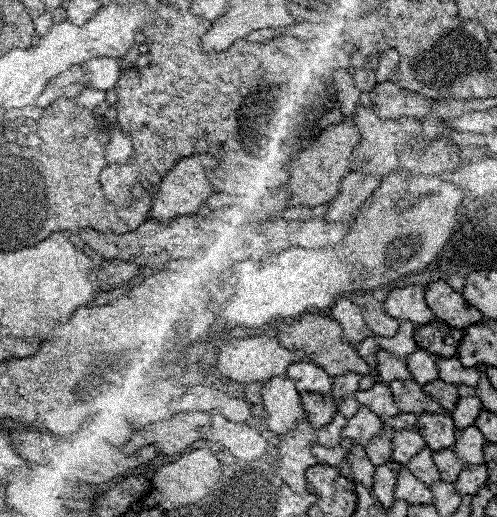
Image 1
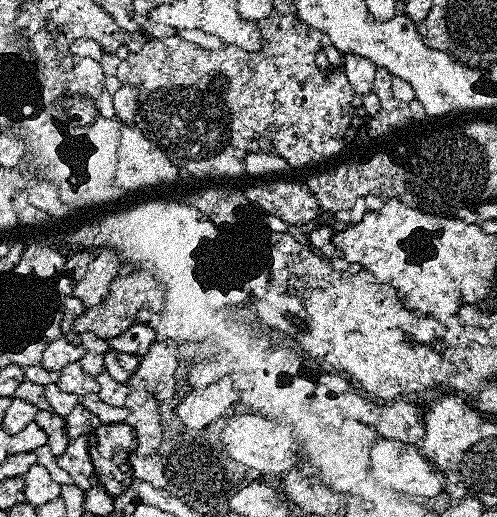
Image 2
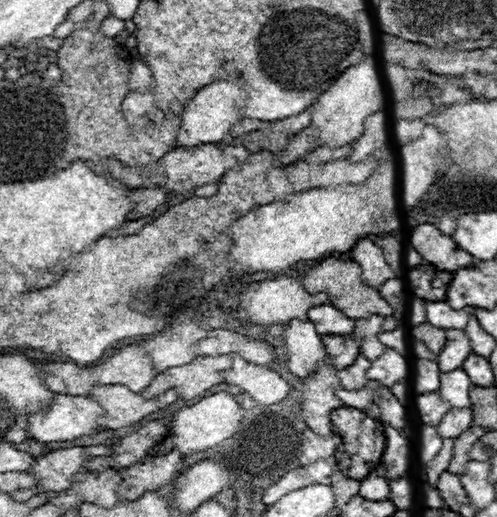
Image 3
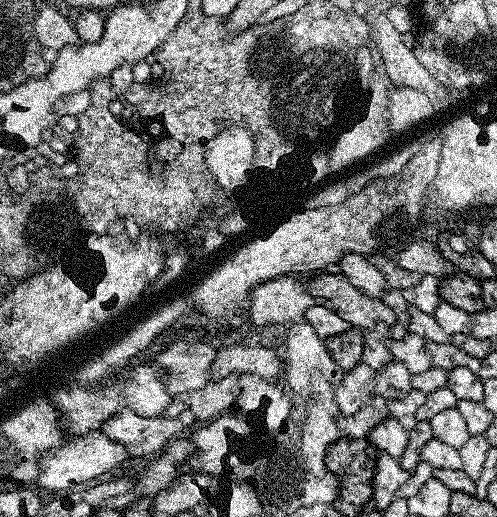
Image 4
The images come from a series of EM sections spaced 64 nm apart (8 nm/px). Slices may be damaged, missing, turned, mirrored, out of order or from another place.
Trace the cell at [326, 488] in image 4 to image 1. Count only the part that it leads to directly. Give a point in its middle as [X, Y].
[288, 504]

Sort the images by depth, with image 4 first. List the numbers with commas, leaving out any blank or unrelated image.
4, 2, 3, 1

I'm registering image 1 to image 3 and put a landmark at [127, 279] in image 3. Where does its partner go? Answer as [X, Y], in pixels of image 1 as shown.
[102, 349]

